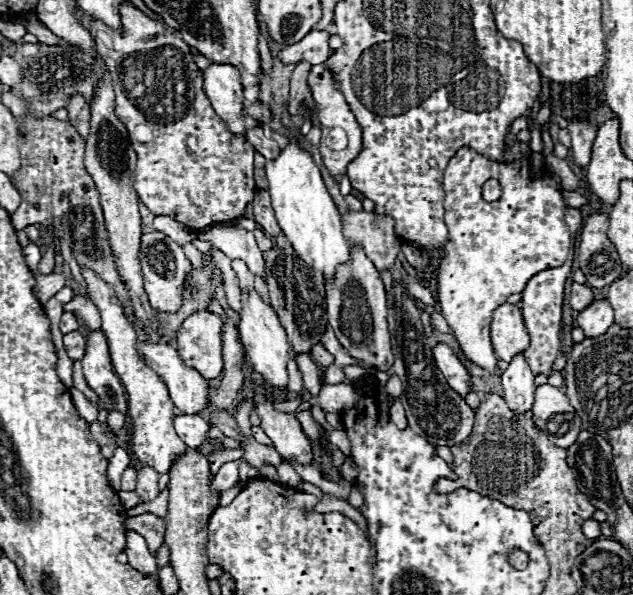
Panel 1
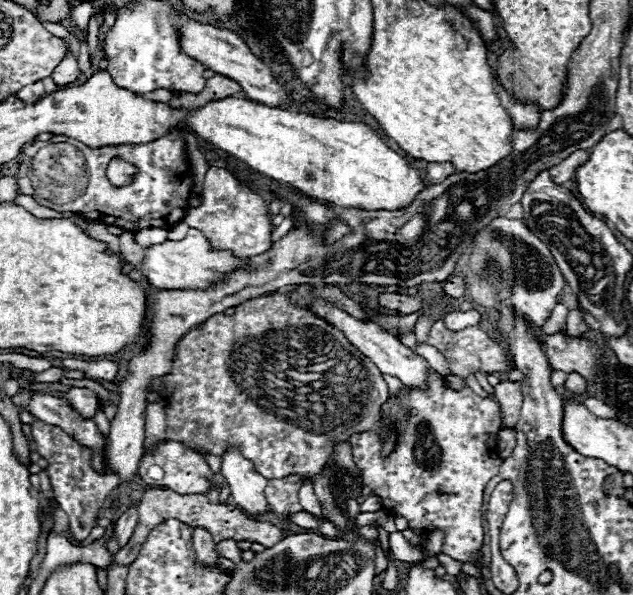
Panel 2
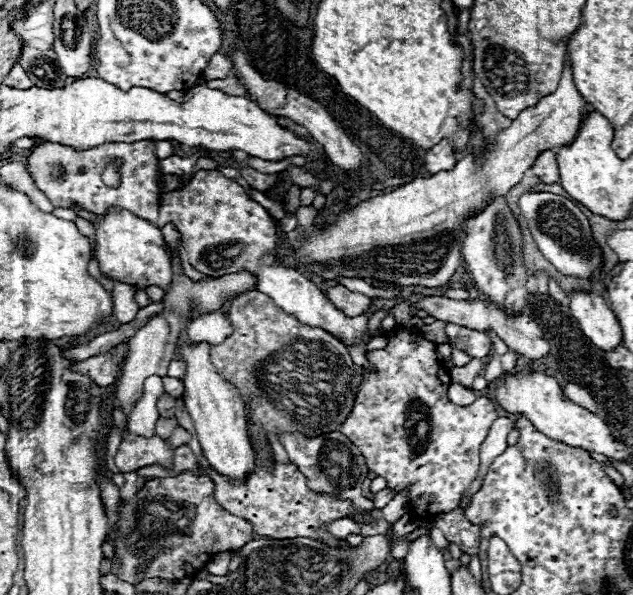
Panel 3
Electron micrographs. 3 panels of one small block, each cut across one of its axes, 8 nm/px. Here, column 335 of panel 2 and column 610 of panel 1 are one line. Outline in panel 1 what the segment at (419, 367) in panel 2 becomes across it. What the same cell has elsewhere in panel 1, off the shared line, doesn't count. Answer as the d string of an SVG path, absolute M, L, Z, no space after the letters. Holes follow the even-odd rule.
M594 298L584 310L580 310L576 322L586 336L600 336L614 324L614 310L610 308L608 300Z

